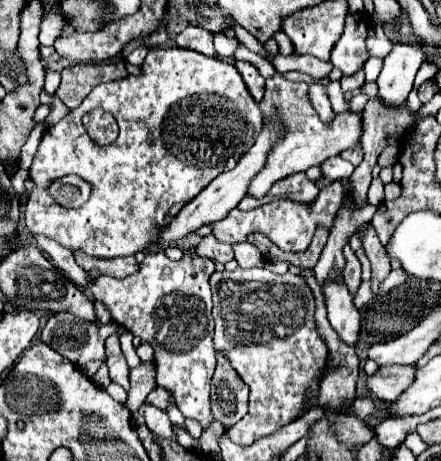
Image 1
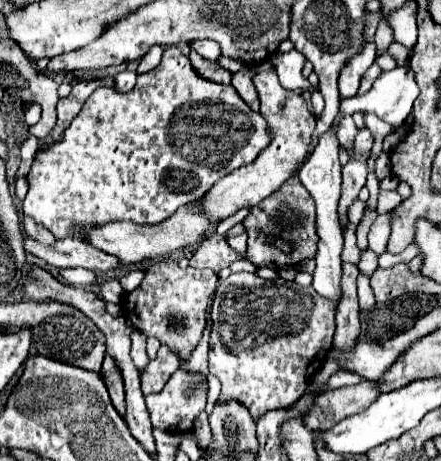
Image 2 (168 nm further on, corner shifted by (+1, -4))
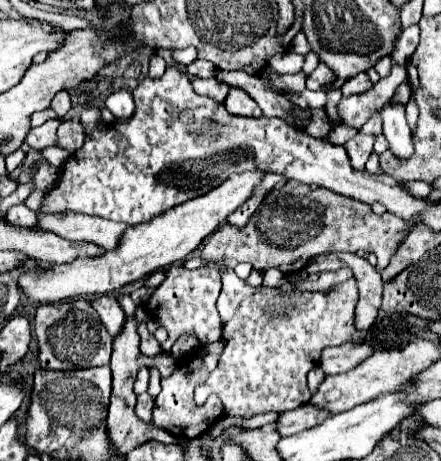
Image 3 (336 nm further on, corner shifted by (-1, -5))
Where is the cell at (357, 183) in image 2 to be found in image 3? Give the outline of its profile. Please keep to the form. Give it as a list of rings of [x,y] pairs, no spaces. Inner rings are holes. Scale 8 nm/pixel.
[[[357,132],[351,140],[345,142],[345,150],[351,158],[353,168],[359,168],[359,170],[365,168],[365,162],[373,152],[373,144],[375,144],[375,136],[367,136],[361,132]]]

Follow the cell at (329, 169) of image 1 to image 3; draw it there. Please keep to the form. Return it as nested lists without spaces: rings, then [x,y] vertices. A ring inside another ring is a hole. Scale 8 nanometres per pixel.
[[[385,106],[381,116],[383,116],[383,136],[385,136],[393,156],[399,160],[411,158],[413,140],[411,140],[411,128],[405,120],[405,108],[403,106]]]

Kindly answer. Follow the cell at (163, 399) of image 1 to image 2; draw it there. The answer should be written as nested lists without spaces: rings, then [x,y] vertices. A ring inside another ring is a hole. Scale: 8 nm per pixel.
[[[179,369],[159,393],[147,395],[145,401],[153,427],[175,433],[191,431],[193,419],[205,409],[207,379],[205,375],[189,375]],[[185,389],[193,389],[193,395],[185,397]]]

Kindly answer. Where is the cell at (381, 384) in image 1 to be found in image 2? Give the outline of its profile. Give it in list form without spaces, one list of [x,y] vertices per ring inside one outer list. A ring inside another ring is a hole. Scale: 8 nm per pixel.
[[[363,379],[361,383],[351,387],[325,391],[321,393],[321,399],[317,399],[317,403],[313,405],[313,411],[303,417],[303,421],[309,429],[329,429],[341,419],[367,409],[373,399],[379,397],[379,393],[379,383],[369,379]]]

